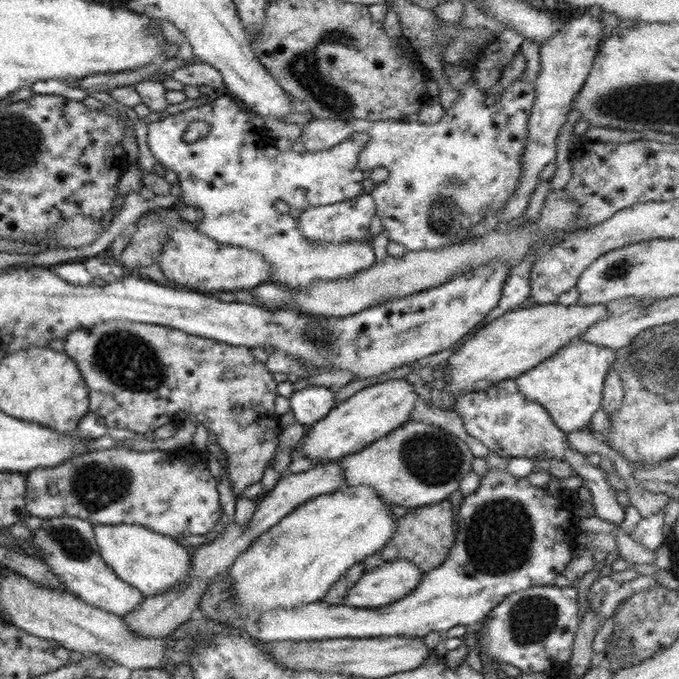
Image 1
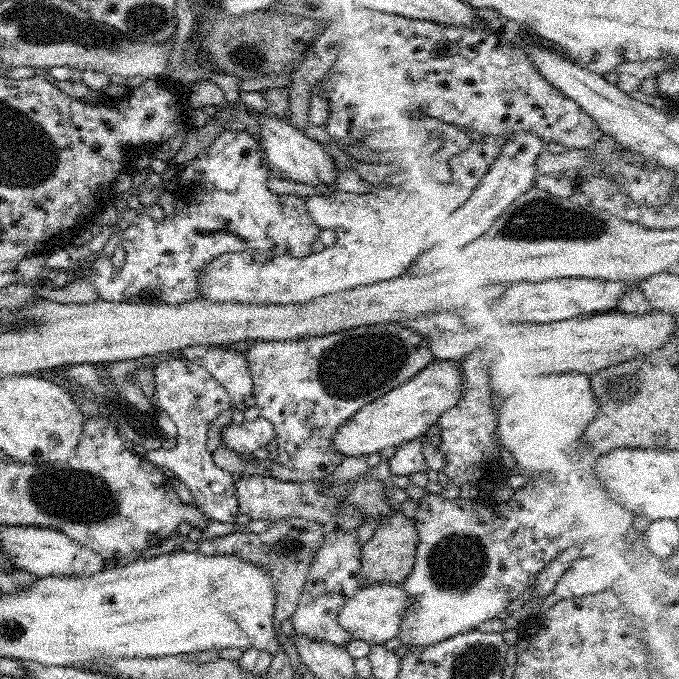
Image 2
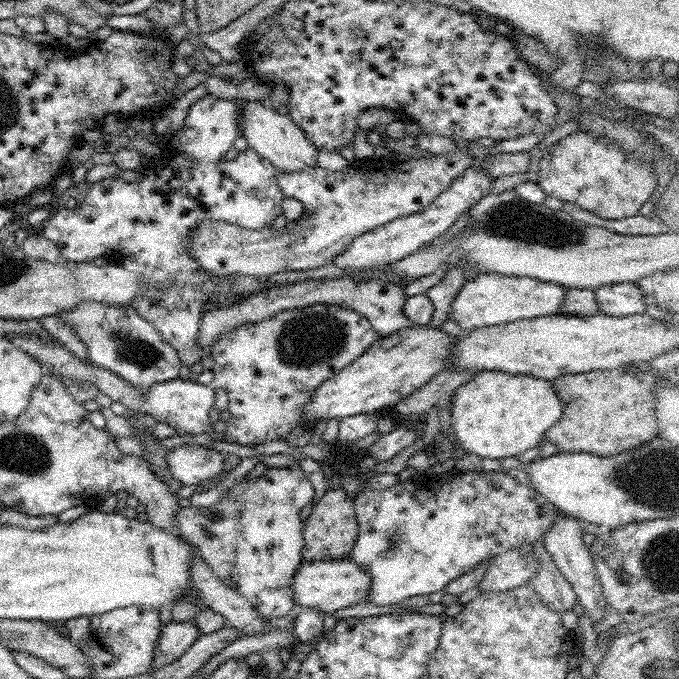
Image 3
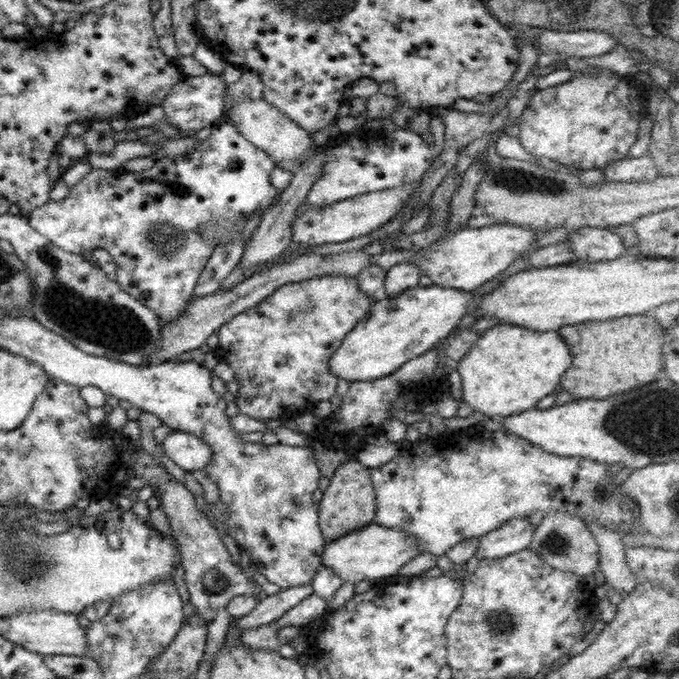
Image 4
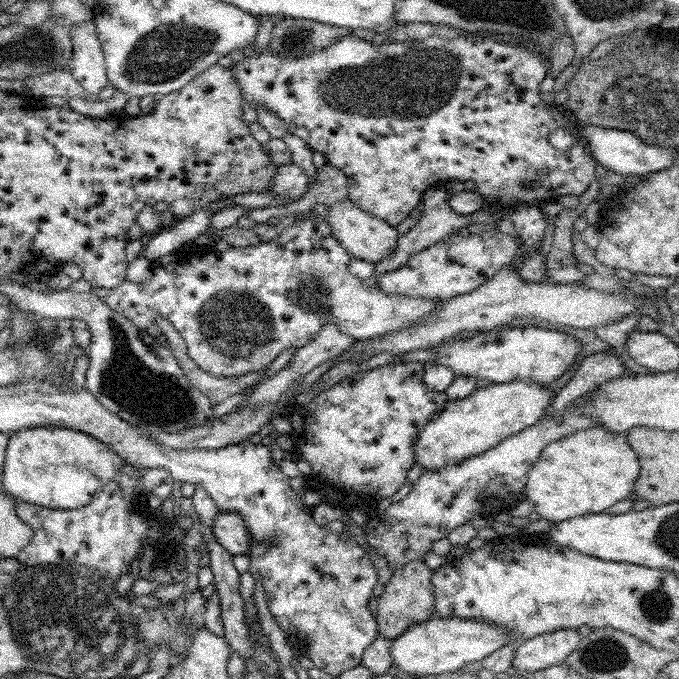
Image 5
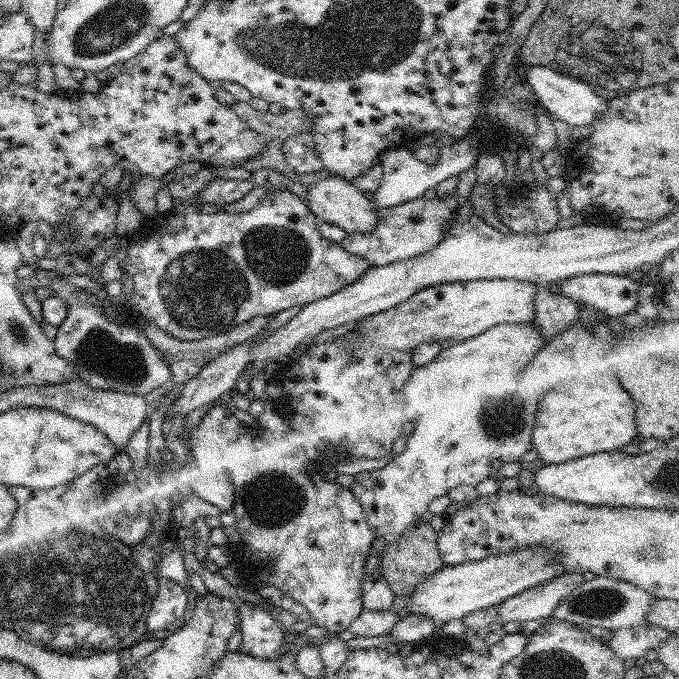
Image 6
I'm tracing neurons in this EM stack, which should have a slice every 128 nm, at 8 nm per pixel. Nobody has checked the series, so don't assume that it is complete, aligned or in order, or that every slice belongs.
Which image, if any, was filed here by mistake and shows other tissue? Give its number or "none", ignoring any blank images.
none

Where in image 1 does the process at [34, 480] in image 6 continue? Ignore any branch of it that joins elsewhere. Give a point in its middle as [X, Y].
[38, 384]

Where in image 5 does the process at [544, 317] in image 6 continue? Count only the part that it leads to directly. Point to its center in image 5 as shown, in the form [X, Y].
[597, 369]

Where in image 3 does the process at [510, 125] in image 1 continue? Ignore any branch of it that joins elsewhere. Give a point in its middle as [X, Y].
[336, 208]

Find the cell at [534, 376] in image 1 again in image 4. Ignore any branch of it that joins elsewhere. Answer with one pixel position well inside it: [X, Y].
[510, 369]

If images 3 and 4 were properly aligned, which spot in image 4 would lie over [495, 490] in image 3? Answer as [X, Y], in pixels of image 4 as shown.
[504, 446]

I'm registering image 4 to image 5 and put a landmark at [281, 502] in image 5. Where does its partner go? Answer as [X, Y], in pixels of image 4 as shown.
[221, 415]

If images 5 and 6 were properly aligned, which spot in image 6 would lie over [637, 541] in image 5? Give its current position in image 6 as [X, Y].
[633, 482]

